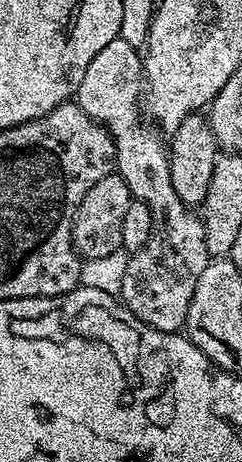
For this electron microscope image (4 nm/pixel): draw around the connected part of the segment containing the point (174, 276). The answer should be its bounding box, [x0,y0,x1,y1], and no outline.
[75,37,211,334]

